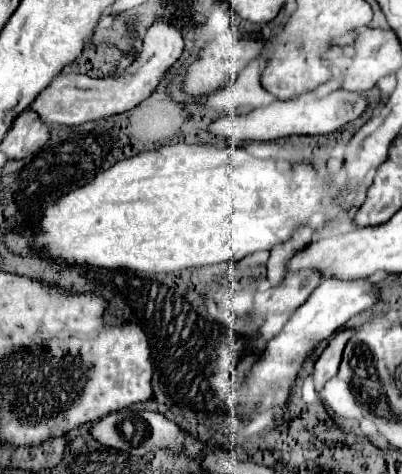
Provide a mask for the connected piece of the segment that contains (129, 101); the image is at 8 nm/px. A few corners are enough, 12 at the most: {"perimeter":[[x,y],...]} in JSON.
{"perimeter":[[157,20],[115,76],[61,72],[31,104],[47,124],[129,112],[179,60],[183,38]]}

